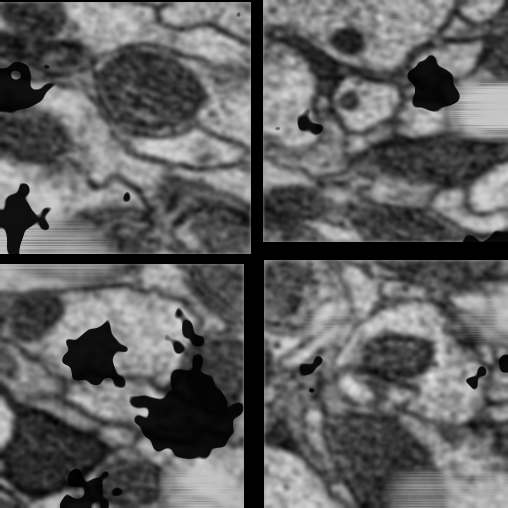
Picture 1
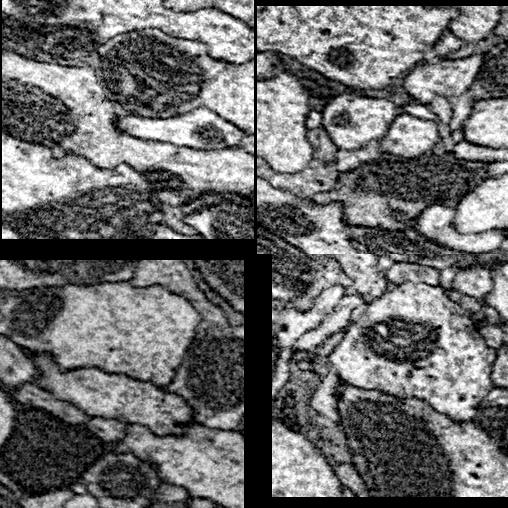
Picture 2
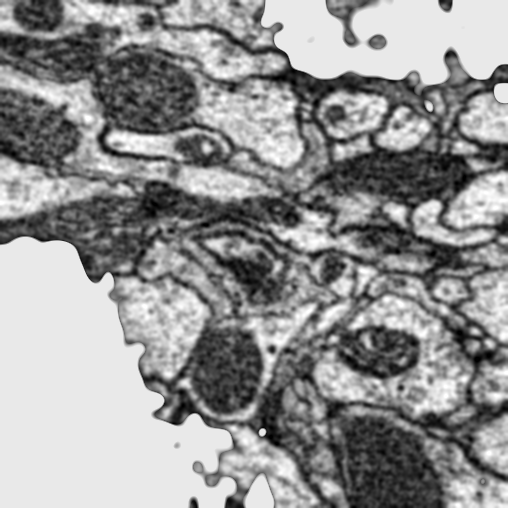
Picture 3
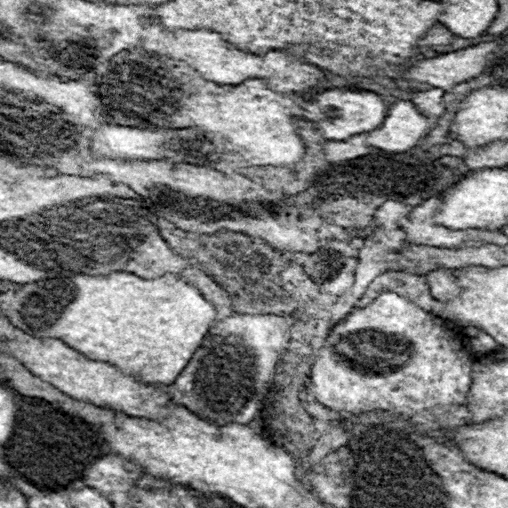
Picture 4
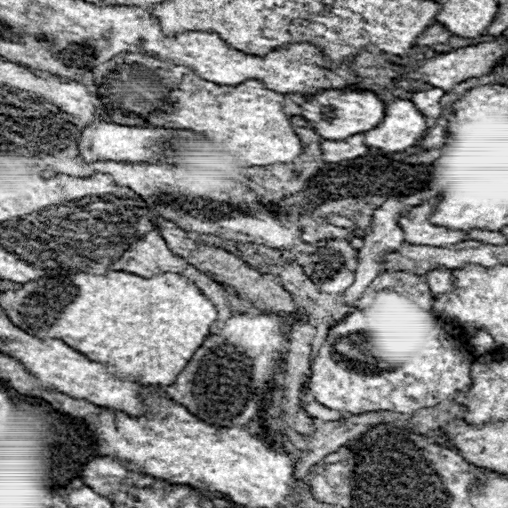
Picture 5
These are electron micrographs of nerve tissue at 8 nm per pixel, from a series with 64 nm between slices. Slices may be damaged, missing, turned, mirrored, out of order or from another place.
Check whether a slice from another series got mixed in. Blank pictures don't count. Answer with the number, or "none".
none

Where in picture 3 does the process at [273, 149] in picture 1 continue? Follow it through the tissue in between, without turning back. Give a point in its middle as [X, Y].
[317, 163]

